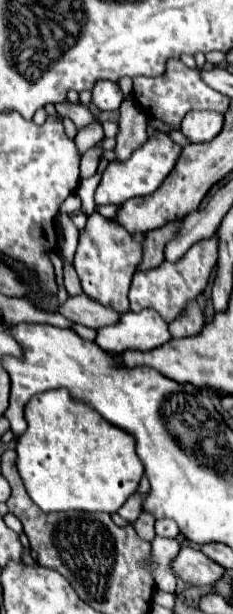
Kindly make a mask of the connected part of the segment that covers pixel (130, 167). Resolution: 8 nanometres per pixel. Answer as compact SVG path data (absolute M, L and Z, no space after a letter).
M161 133L159 137L153 137L145 143L145 147L139 147L131 159L127 161L111 161L101 177L101 183L95 191L95 203L97 205L121 205L131 197L149 195L159 189L163 179L171 173L173 163L177 161L177 155L181 153L181 147L173 143L167 133Z

